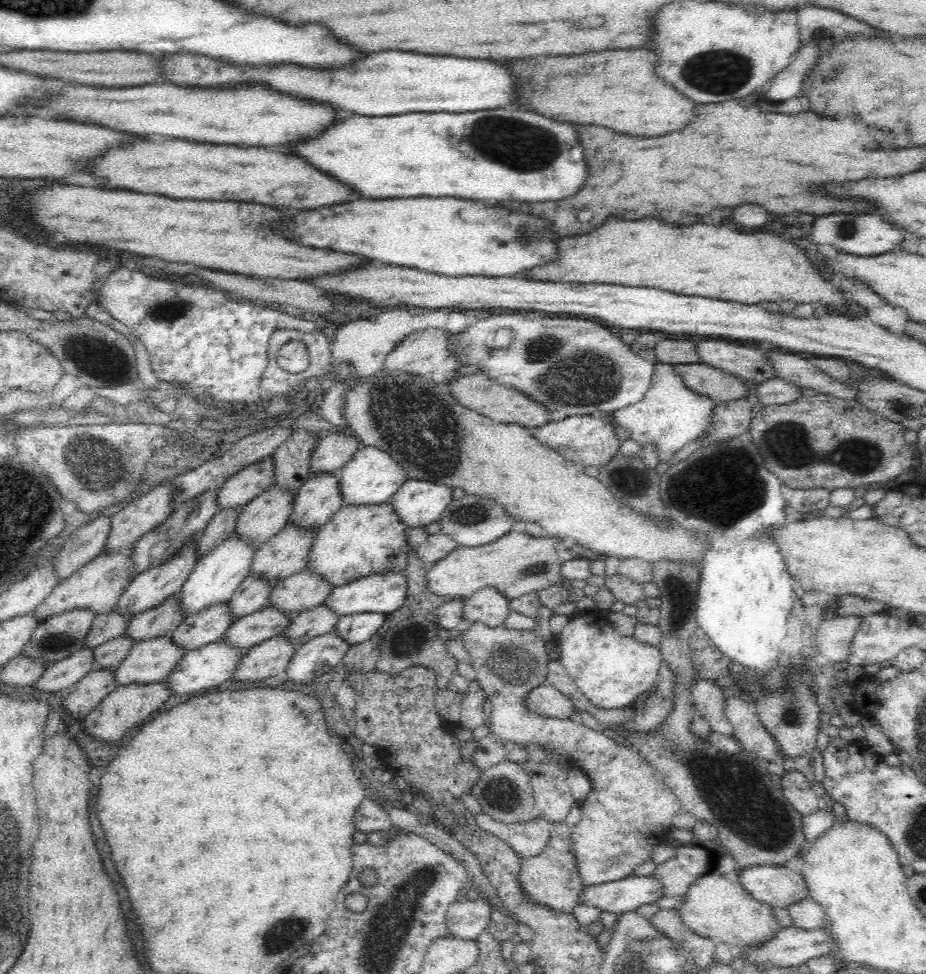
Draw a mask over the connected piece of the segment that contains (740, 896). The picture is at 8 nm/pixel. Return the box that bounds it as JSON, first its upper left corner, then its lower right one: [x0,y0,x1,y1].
[674,871,780,949]

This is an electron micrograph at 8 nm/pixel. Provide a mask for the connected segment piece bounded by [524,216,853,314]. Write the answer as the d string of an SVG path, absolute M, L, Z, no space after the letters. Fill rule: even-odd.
M608 218L606 224L602 224L600 228L596 228L594 232L588 232L584 236L576 236L576 238L562 238L560 240L560 256L556 262L552 264L544 264L538 268L532 268L530 274L524 274L528 278L536 278L540 280L556 281L556 282L573 282L573 283L600 283L600 284L632 284L632 286L652 286L652 288L664 288L670 292L680 292L680 294L688 296L703 296L714 300L730 300L742 304L756 304L766 302L777 302L782 300L790 300L796 304L820 304L836 313L848 314L848 305L852 304L852 298L842 287L832 283L830 279L824 278L824 274L820 272L820 266L804 251L804 249L796 246L796 243L790 242L791 239L784 239L775 231L760 231L744 234L744 232L736 232L730 230L726 226L714 226L714 224L686 224L686 226L674 226L674 224L666 224L662 220L656 218L642 218L642 220L618 220L618 218Z

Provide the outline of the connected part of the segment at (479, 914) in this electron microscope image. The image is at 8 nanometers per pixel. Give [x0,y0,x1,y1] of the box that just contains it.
[444,899,493,940]

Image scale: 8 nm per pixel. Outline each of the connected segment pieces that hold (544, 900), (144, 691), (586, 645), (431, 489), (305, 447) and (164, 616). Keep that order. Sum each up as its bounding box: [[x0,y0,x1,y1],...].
[[517,821,584,914],[81,680,171,744],[554,612,663,710],[387,479,453,529],[270,429,317,492],[124,595,183,643]]

